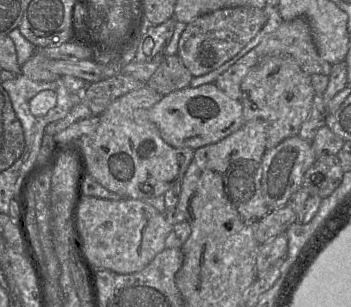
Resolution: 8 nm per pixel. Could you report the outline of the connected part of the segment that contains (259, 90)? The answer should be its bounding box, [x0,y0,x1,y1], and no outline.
[241,56,315,149]

